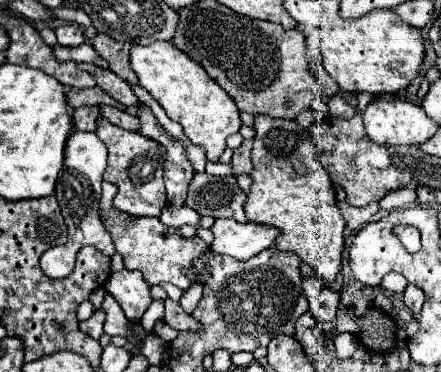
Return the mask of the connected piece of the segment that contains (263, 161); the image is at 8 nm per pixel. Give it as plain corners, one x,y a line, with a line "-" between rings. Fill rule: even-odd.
254,115
254,147
252,147
252,185
248,191
248,199
244,205
244,213
248,221
272,225
276,229
282,229
282,235
276,241
276,247
280,251
290,251
300,257
300,261
310,263
318,277
324,279
324,283
332,283
340,271
342,261
342,249
344,249
344,229
346,221
342,221
340,209
336,205
336,191
330,183
330,177
326,169
316,159
316,149
312,141
310,129
304,129
298,125
298,121
286,121
286,119
274,119
266,115

